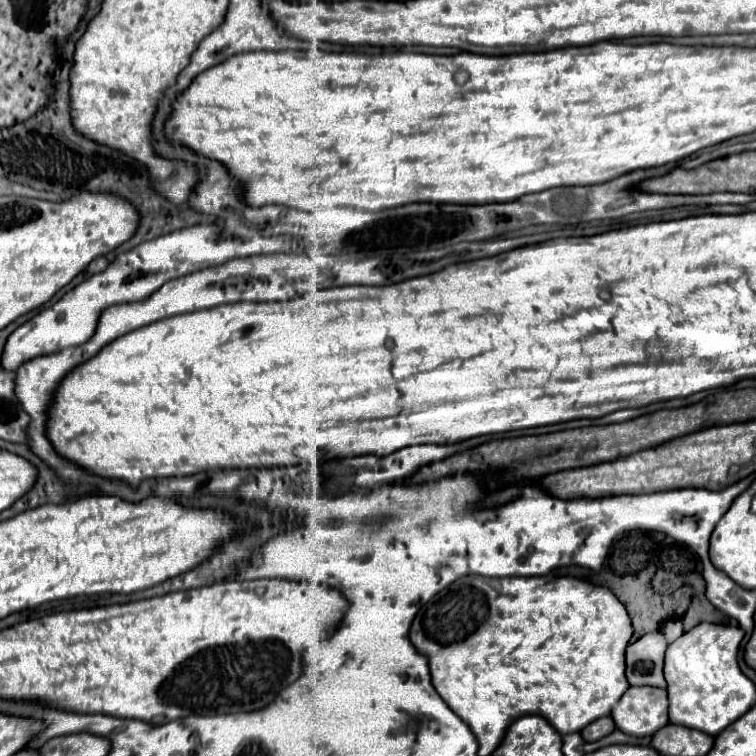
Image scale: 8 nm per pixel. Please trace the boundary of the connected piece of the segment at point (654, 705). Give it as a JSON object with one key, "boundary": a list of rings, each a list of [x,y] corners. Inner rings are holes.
{"boundary":[[[630,687],[614,705],[612,719],[616,727],[628,735],[654,735],[658,729],[668,725],[666,689]]]}

